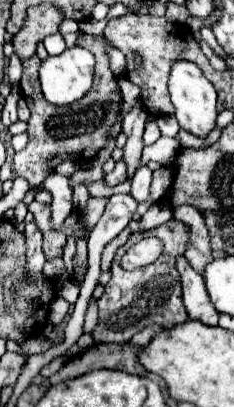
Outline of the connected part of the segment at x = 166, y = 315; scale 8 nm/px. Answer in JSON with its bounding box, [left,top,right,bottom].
[92,220,190,342]

